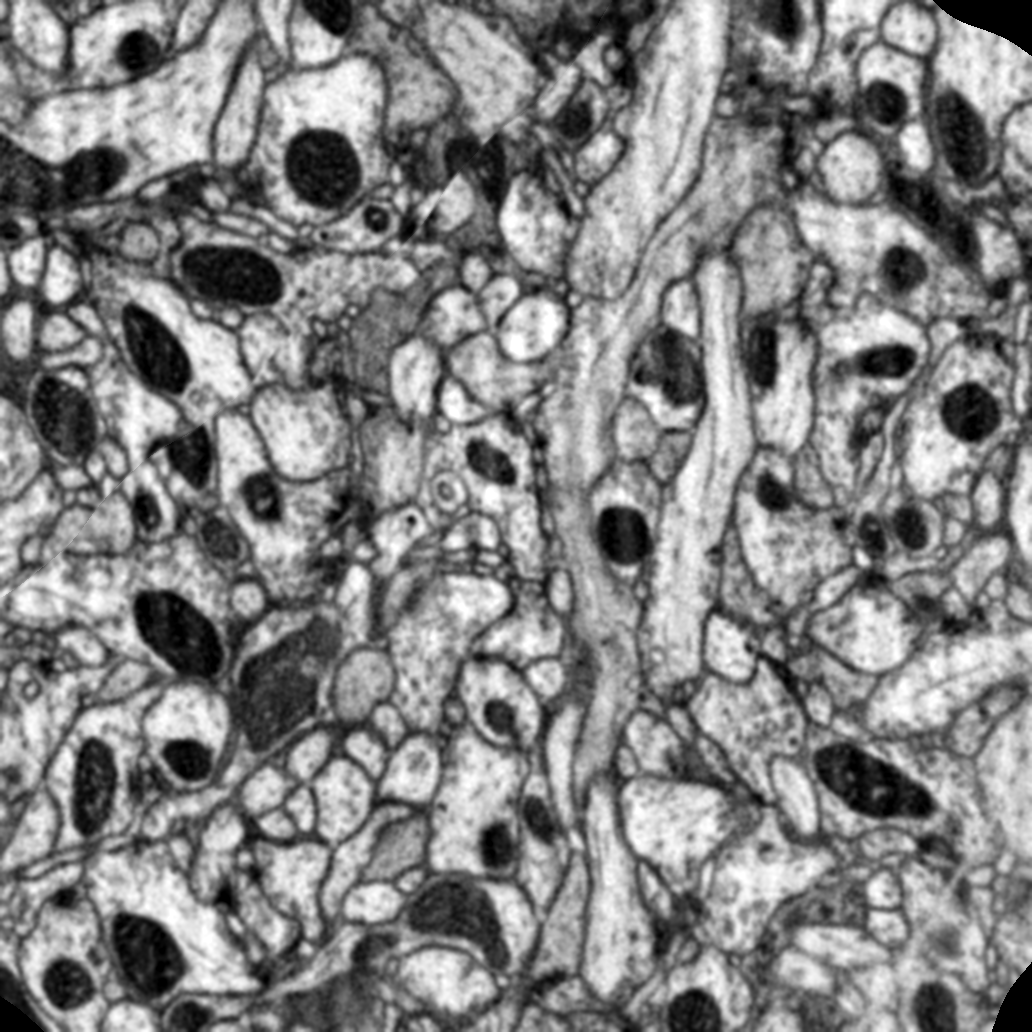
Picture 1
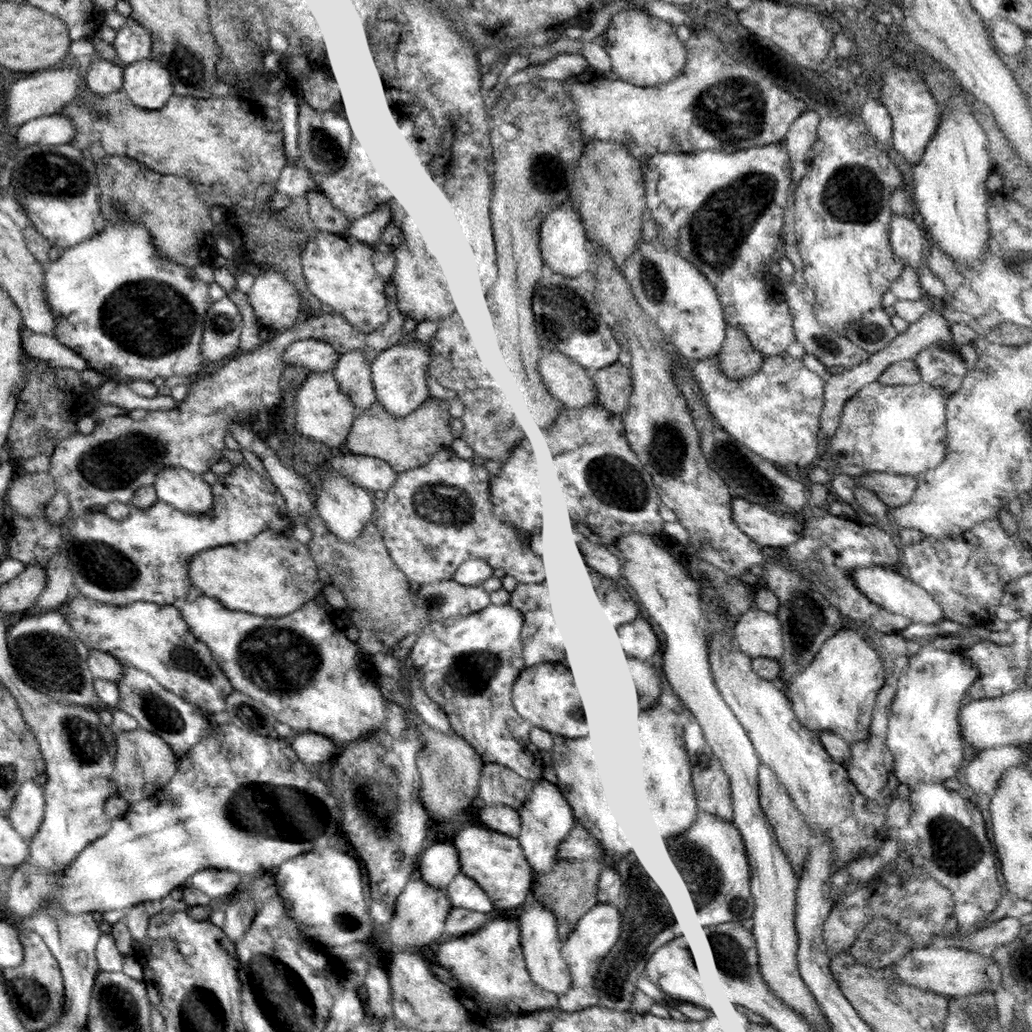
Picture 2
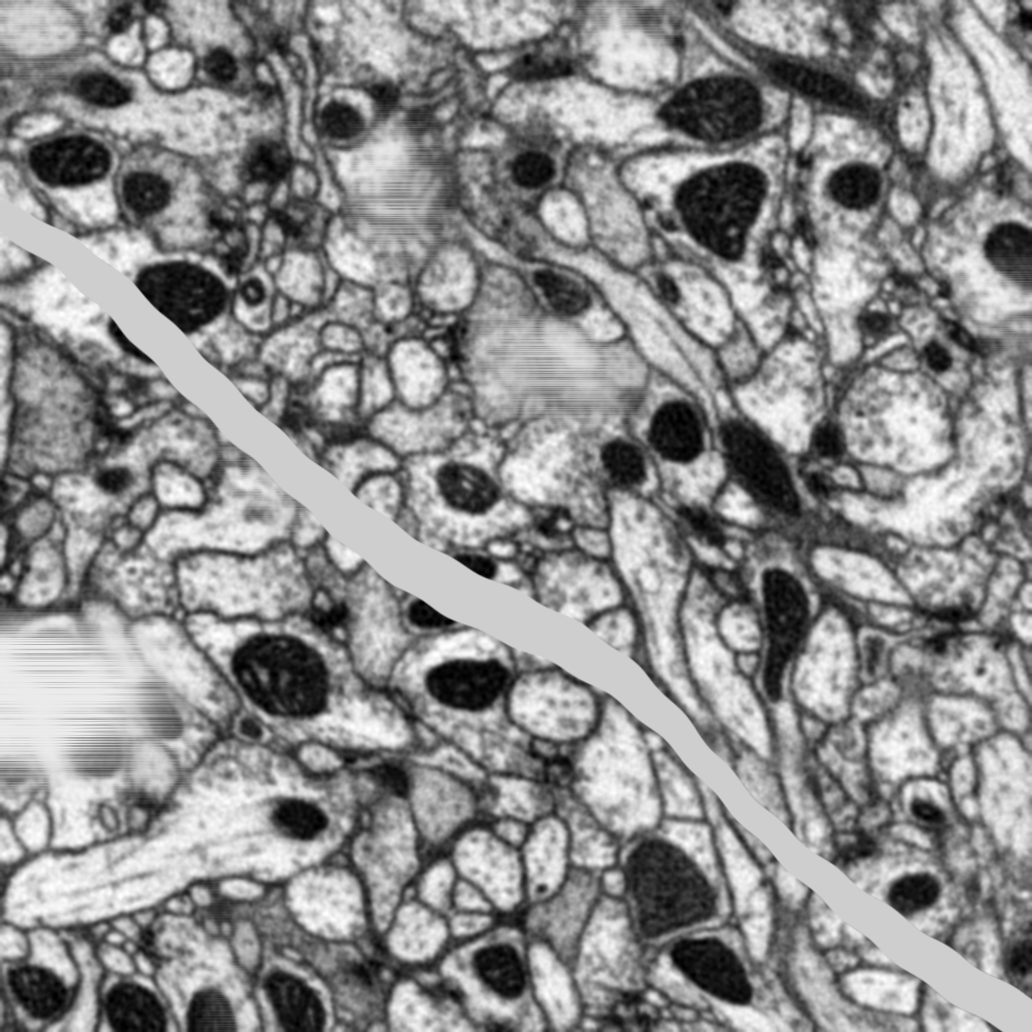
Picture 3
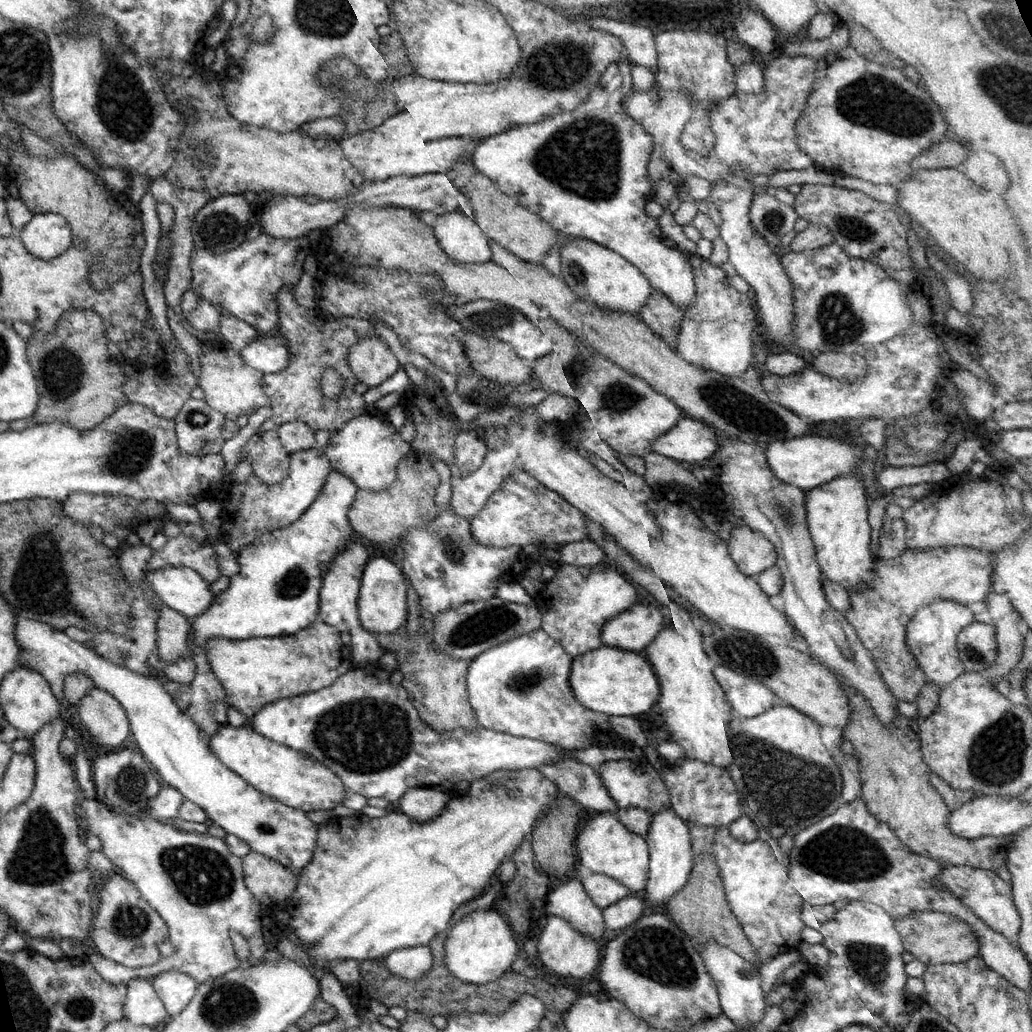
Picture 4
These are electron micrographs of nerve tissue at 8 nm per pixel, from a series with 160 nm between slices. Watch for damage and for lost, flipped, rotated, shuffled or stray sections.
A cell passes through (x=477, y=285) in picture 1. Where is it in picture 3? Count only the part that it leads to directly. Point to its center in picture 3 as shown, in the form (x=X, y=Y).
(x=337, y=336)

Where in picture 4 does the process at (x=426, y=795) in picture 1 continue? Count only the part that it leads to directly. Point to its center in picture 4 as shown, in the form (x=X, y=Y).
(x=669, y=843)

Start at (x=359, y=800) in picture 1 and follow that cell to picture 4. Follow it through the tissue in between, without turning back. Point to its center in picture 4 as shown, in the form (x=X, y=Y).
(x=604, y=846)

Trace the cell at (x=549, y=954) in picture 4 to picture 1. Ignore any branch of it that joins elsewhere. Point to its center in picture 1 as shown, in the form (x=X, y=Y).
(x=267, y=789)

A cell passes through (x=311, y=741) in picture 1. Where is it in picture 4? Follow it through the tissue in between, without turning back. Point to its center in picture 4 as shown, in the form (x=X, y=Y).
(x=570, y=901)

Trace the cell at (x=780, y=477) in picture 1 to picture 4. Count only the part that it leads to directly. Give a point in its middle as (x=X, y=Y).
(x=717, y=334)

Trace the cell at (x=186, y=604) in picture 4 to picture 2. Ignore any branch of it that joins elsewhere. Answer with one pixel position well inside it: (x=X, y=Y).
(x=177, y=487)

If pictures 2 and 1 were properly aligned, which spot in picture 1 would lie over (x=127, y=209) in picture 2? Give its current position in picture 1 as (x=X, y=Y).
(x=361, y=63)

